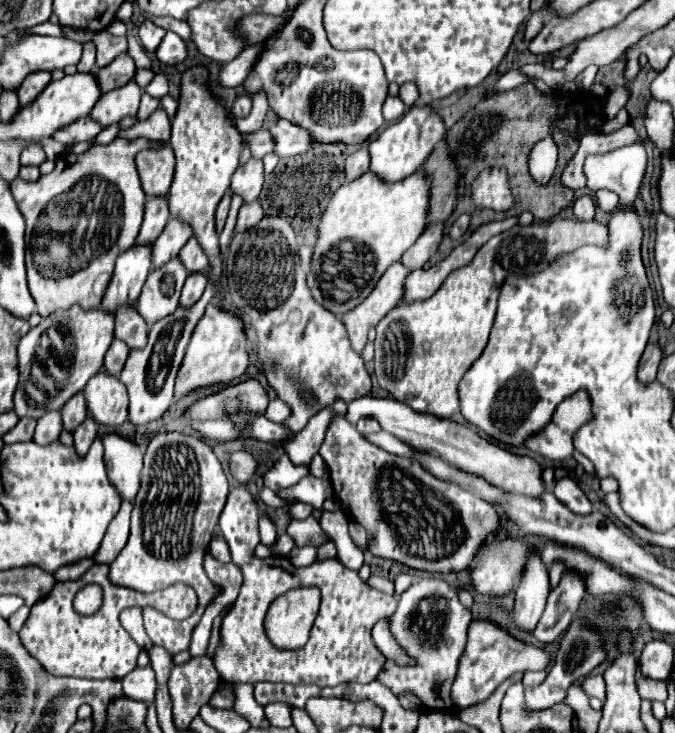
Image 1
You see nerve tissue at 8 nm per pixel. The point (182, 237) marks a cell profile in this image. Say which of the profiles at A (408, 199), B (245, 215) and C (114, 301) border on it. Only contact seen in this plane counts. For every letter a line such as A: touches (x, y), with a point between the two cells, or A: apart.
A: apart
B: apart
C: touches (151, 255)

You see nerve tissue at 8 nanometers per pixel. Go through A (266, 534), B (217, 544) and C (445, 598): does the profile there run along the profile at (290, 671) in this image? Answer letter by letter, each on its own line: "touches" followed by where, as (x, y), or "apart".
A: touches (258, 529)
B: touches (227, 545)
C: touches (399, 642)

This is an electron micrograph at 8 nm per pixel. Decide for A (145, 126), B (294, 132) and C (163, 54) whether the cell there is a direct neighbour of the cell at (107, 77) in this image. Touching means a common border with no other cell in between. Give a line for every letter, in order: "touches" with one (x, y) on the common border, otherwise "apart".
A: apart
B: apart
C: apart

